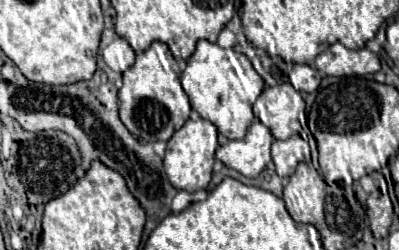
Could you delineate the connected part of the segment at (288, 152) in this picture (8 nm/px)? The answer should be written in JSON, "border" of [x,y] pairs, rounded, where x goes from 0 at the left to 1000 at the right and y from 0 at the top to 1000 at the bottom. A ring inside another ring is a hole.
{"border":[[[732,544],[722,560],[687,560],[679,620],[692,656],[692,696],[707,712],[732,704],[752,648],[779,652],[774,576],[752,544]]]}

